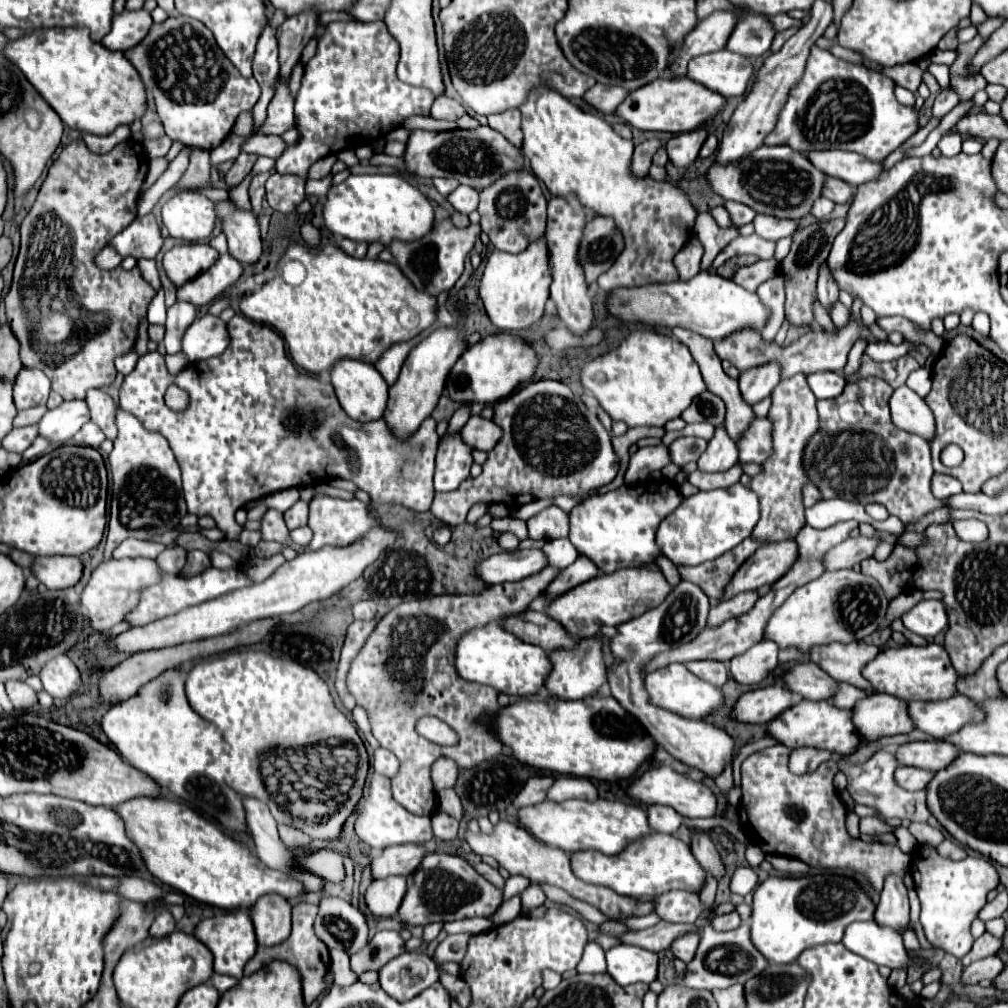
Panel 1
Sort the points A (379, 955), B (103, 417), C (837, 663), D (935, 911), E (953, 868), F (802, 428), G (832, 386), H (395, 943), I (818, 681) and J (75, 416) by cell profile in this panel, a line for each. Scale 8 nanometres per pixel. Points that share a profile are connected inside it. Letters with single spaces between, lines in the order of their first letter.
A H
B
C
D E
F
G
I
J

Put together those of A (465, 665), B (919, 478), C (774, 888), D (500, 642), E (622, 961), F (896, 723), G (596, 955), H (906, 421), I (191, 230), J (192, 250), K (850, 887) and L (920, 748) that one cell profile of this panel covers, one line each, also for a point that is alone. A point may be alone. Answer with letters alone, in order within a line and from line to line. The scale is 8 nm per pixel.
A D
B
C K
E
F
G
H
I
J
L

